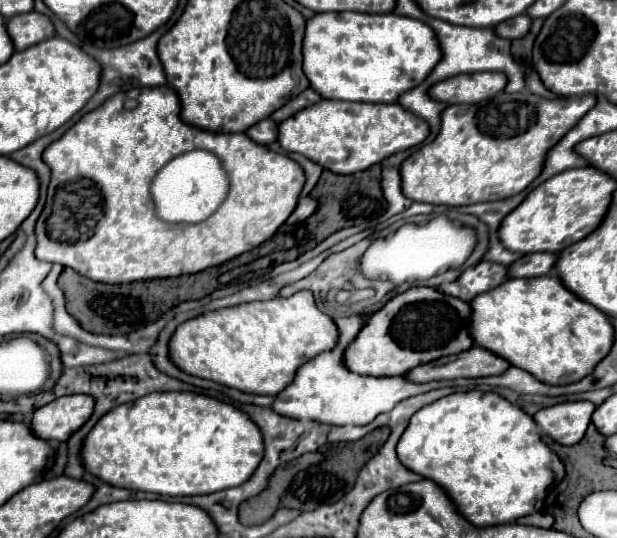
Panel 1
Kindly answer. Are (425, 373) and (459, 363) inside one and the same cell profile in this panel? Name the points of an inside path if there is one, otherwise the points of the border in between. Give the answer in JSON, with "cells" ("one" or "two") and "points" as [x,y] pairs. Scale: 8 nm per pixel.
{"cells":"one","points":[[437,371]]}

